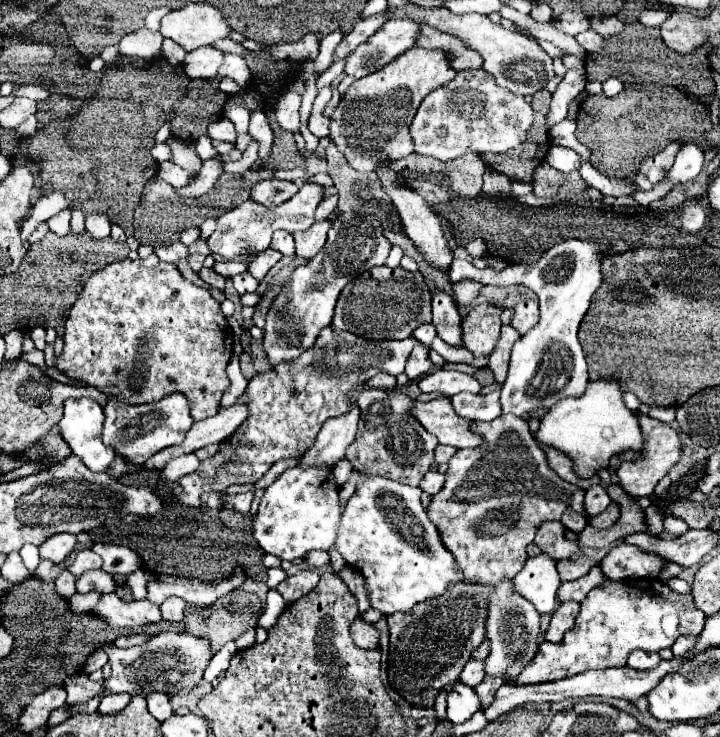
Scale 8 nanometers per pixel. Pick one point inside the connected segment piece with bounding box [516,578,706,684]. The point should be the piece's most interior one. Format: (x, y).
(616, 618)

